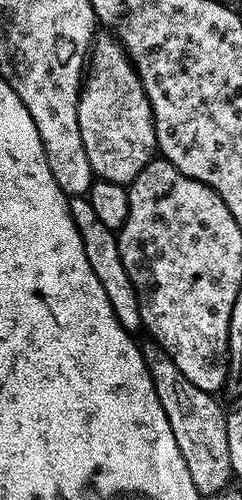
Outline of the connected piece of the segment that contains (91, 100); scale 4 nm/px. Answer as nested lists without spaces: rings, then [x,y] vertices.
[[[112,35],[95,36],[94,44],[90,46],[88,68],[84,74],[78,104],[78,118],[80,139],[84,139],[84,151],[88,155],[88,163],[92,163],[92,171],[97,180],[129,187],[136,175],[140,175],[140,171],[144,171],[144,167],[148,167],[148,163],[155,160],[158,140],[148,95],[140,83],[140,75],[135,71],[126,49]]]

